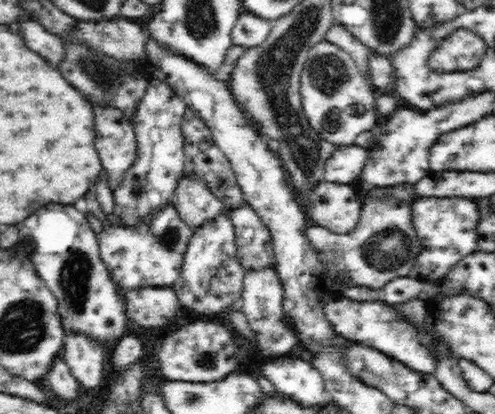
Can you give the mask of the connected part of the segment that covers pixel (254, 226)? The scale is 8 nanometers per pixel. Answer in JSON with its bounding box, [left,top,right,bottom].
[231,203,275,271]

